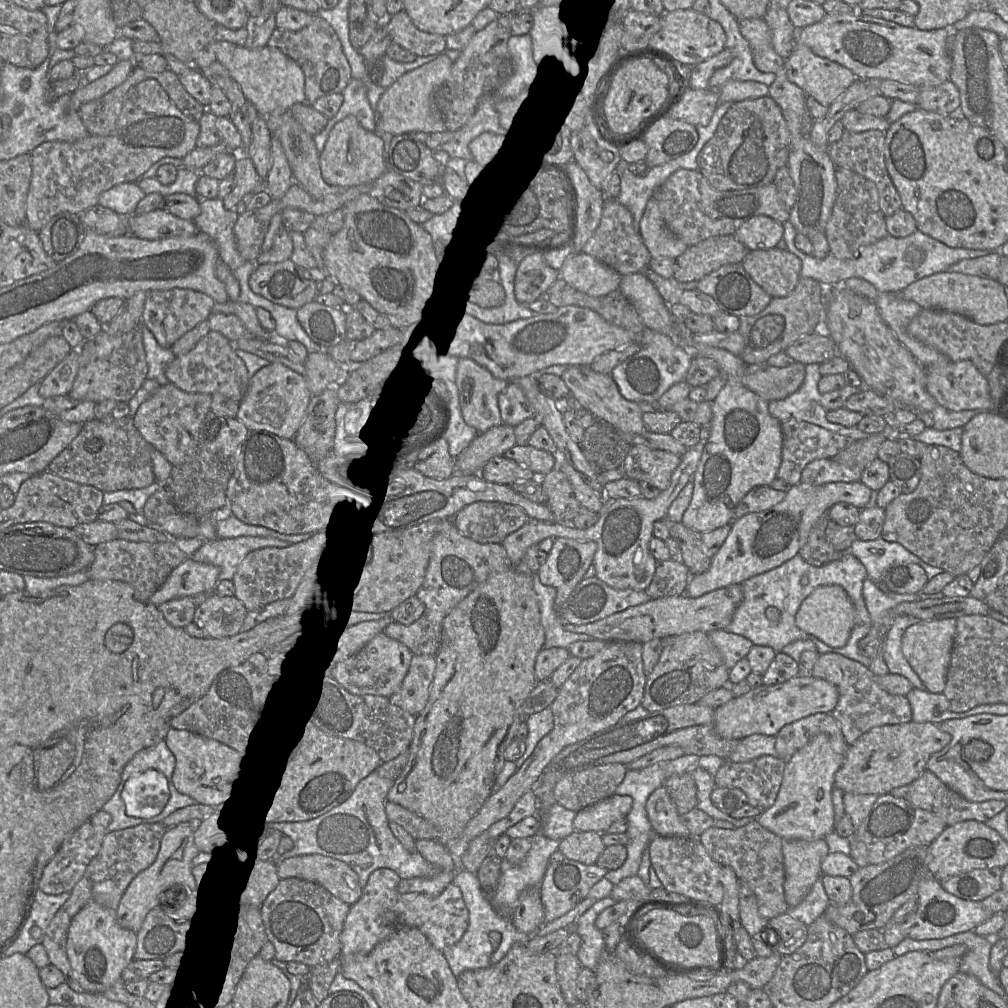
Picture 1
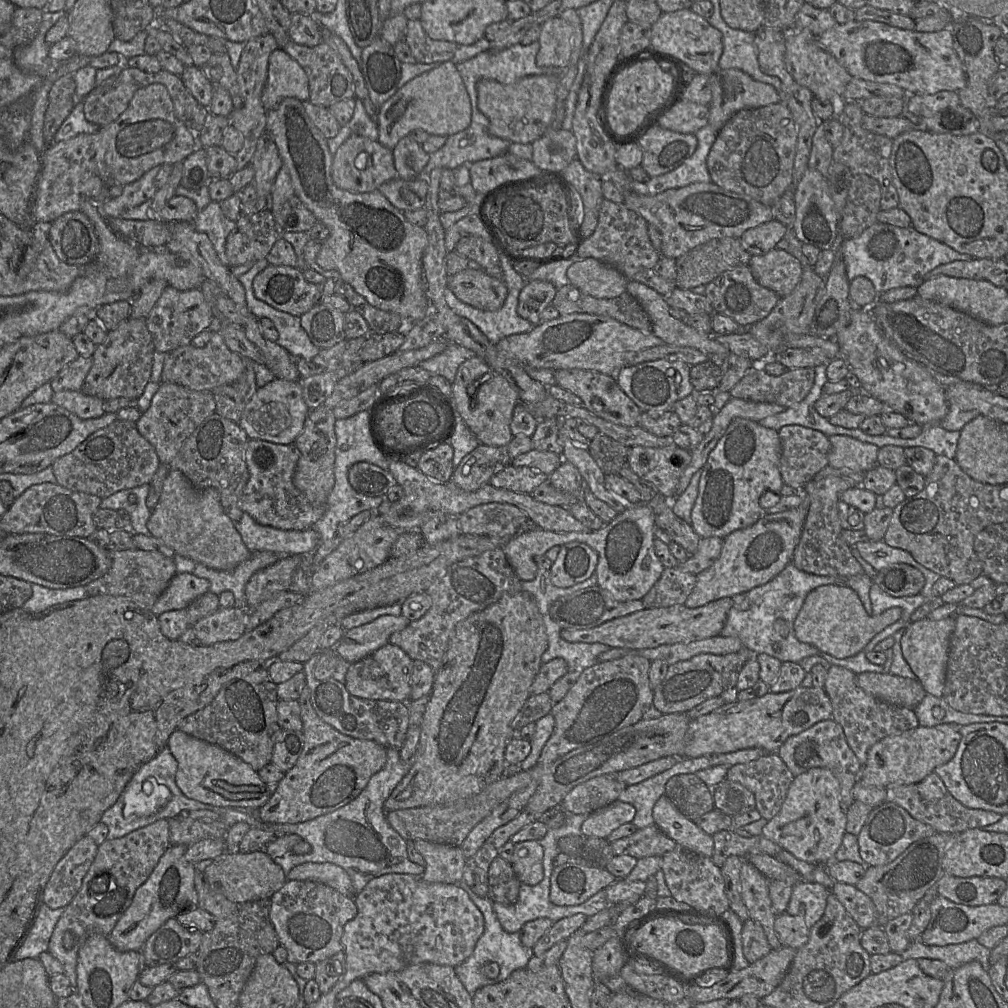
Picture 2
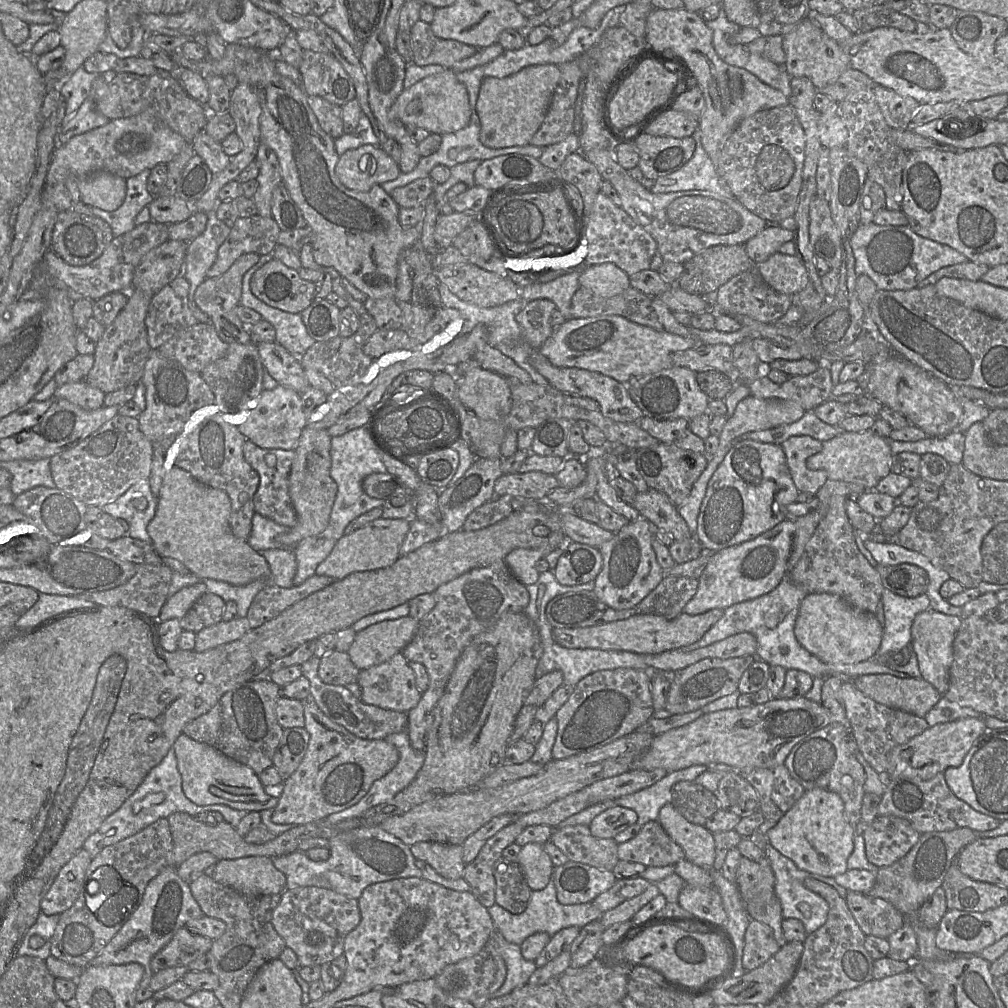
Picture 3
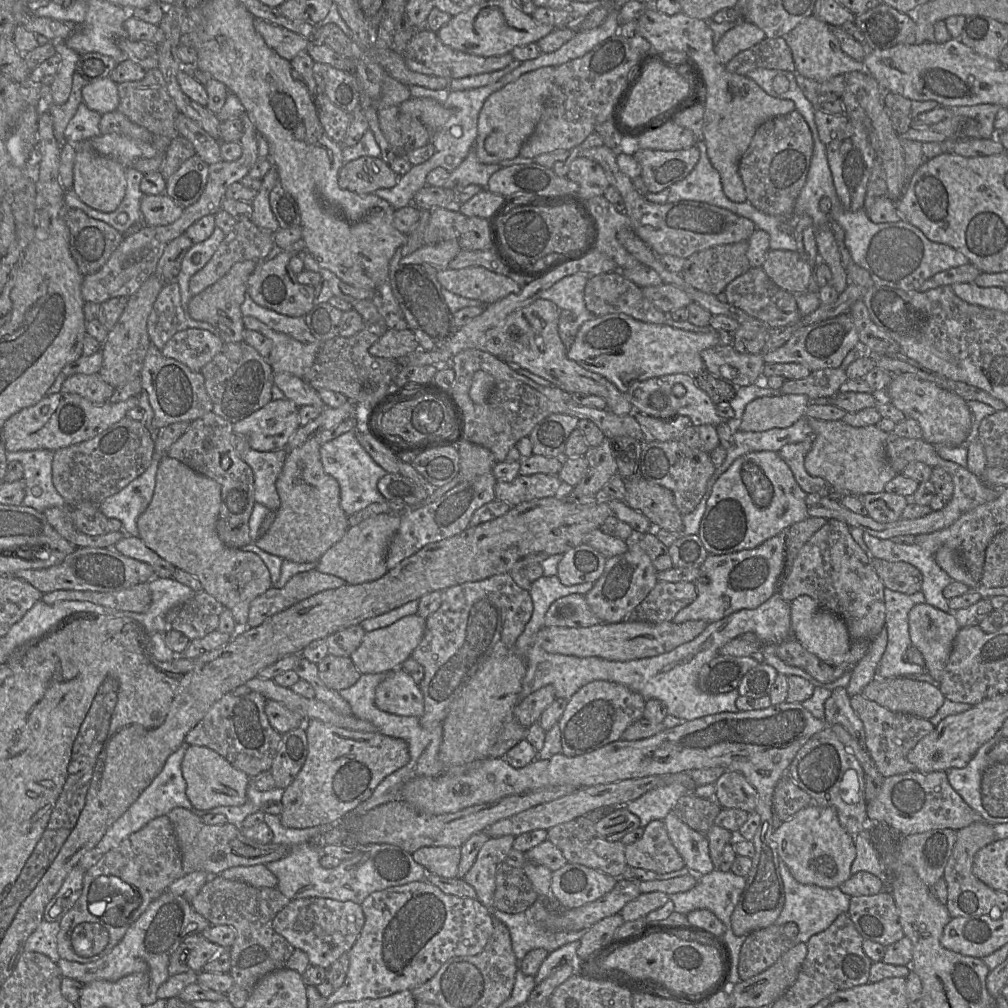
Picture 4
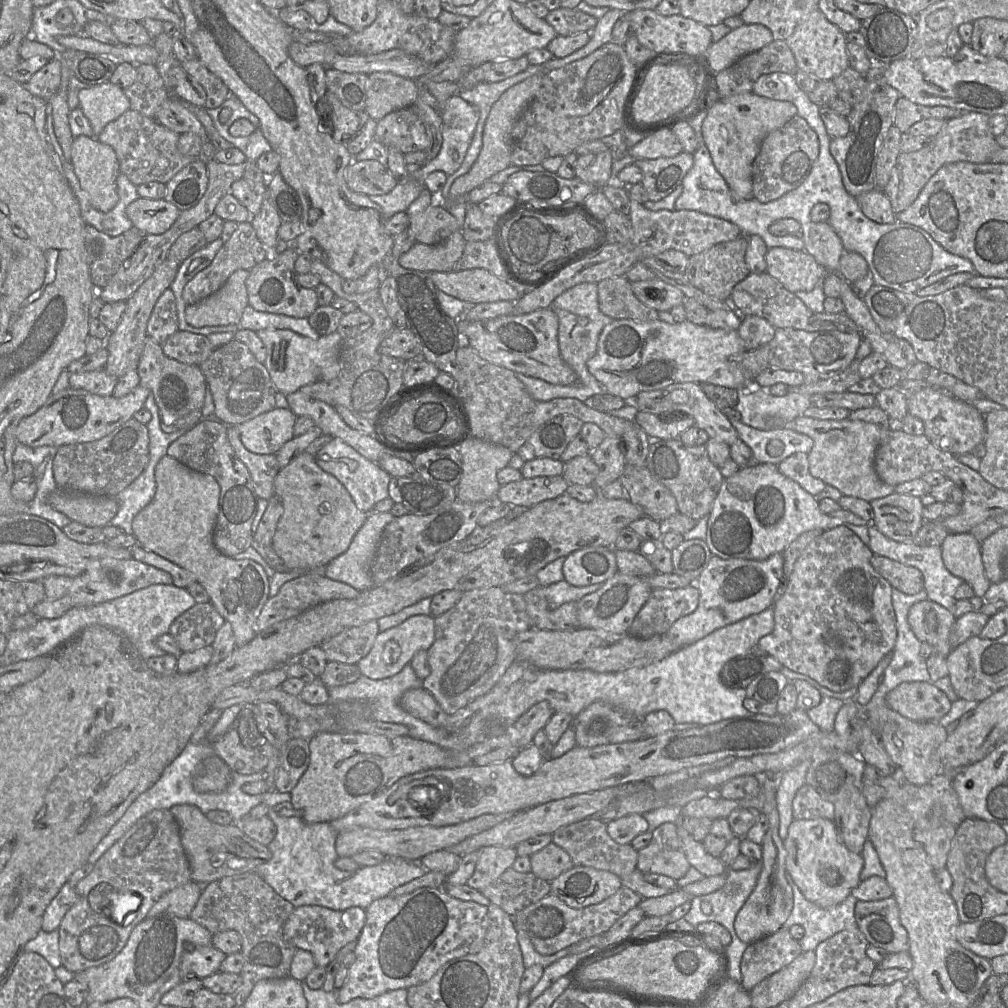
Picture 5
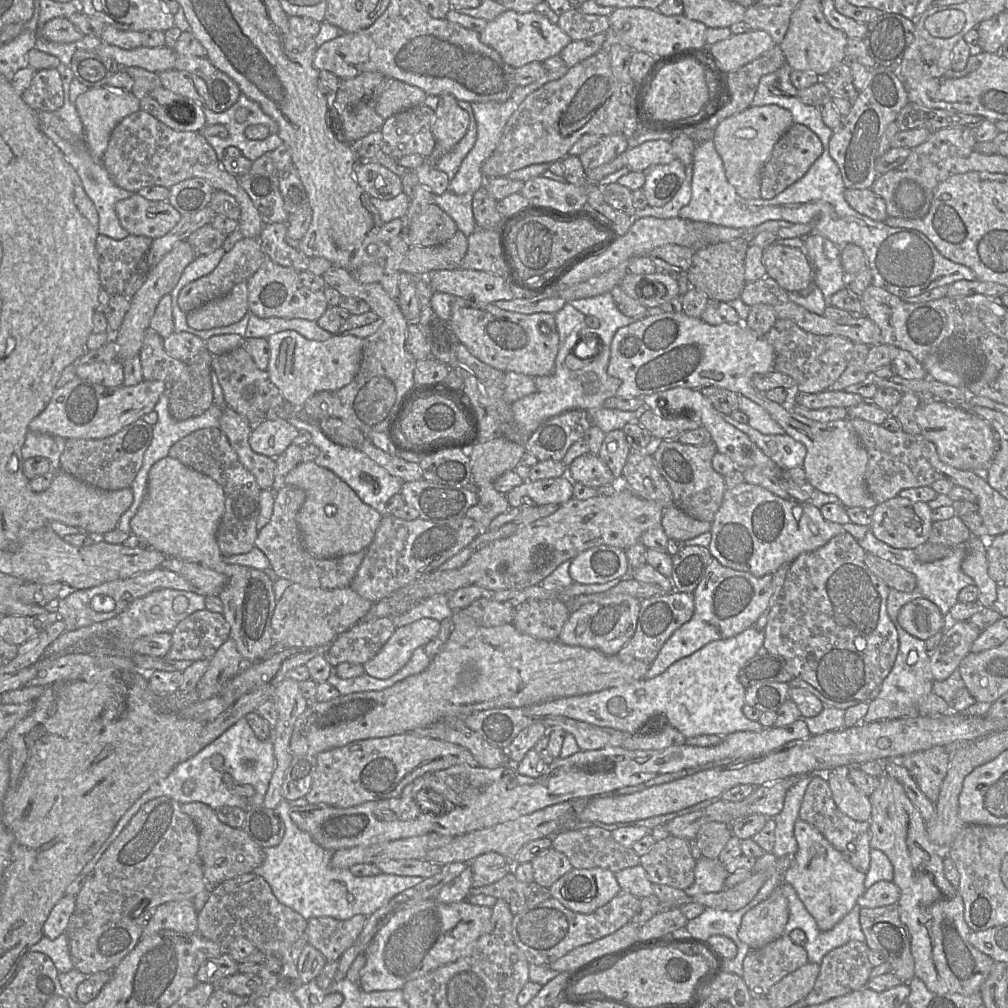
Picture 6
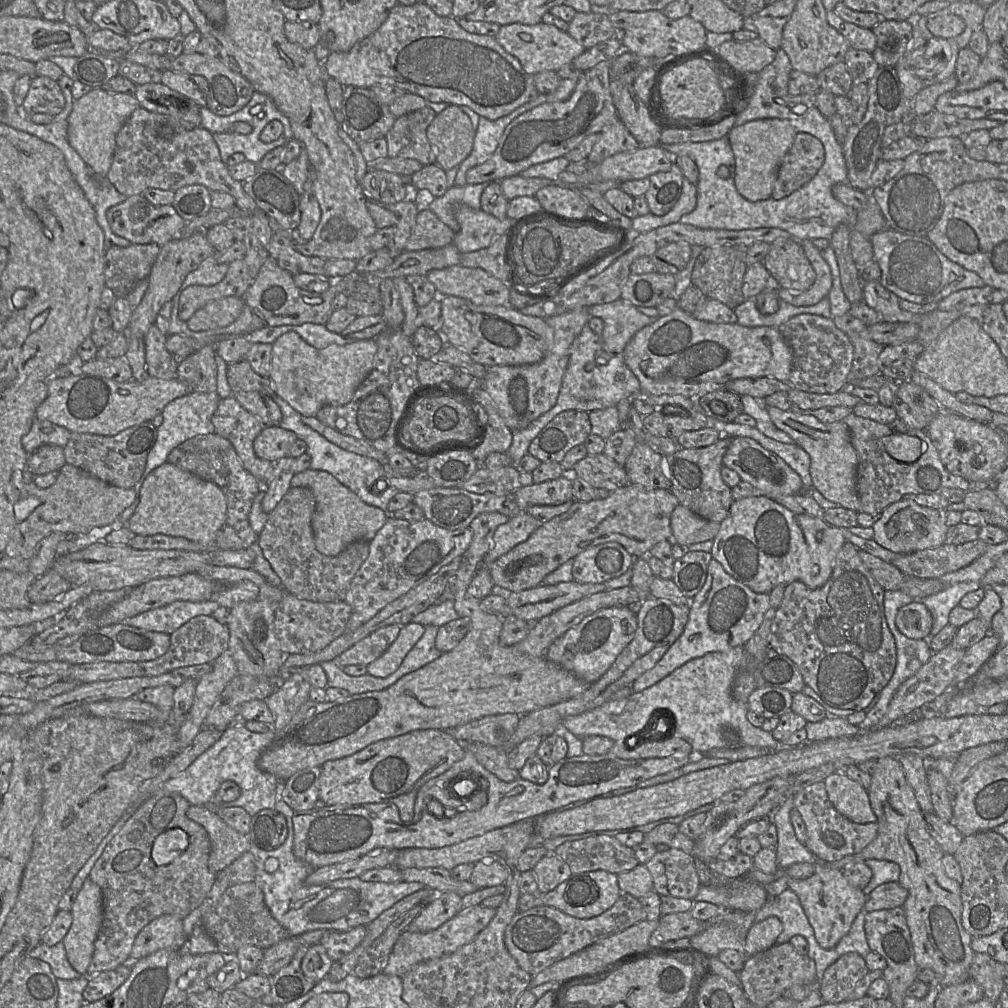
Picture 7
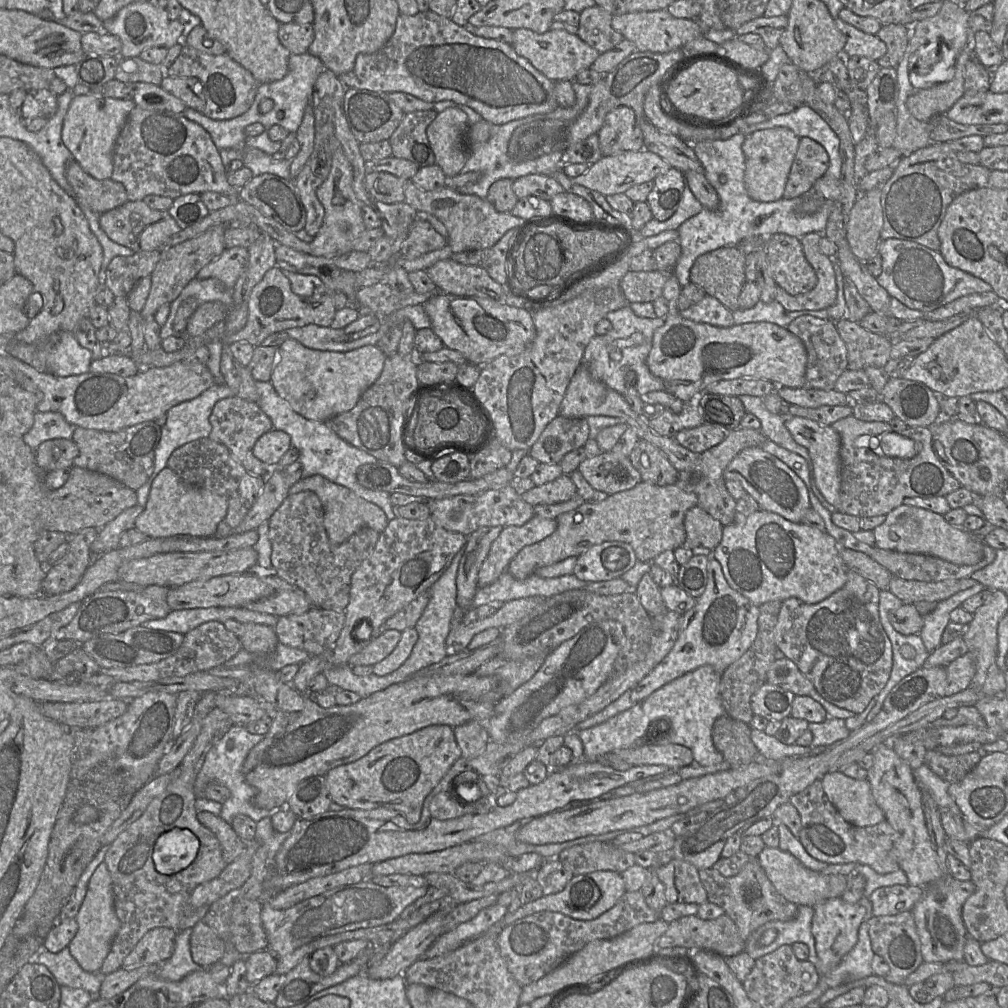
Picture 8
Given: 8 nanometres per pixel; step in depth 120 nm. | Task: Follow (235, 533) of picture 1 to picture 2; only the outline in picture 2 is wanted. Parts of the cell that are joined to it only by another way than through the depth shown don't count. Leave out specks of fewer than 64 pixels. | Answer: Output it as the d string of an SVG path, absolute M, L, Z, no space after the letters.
M243 512L234 526L251 552L271 551L283 555L300 555L313 553L319 545L319 534L312 528L282 530L261 525L246 512Z

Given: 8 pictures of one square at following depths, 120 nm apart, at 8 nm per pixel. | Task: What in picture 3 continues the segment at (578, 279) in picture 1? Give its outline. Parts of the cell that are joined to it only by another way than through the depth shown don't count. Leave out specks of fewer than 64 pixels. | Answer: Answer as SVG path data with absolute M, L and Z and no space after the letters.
M615 264L586 266L579 277L579 285L601 297L613 297L630 287L629 276Z

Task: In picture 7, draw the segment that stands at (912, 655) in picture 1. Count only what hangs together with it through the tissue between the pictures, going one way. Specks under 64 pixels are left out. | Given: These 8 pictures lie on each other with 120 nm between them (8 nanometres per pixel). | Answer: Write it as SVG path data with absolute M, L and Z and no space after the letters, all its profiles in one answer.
M913 601L898 610L895 623L906 637L928 640L933 619L930 611L922 602Z

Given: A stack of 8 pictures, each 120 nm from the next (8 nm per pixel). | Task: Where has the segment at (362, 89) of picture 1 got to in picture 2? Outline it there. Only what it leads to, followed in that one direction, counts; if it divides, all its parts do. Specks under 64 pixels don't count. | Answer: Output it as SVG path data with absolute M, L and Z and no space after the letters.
M355 98L355 109L351 120L339 130L339 133L327 140L332 155L352 135L360 135L372 141L378 141L378 128L376 121L366 112L362 101Z

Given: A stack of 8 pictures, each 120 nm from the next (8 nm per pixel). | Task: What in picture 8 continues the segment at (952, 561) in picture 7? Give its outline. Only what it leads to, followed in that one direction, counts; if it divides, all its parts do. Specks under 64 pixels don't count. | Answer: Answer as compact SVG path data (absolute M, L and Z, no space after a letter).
M984 543L983 558L973 565L956 565L935 556L900 553L874 547L870 558L884 566L893 576L904 580L940 582L970 578L971 575L991 564L996 550Z

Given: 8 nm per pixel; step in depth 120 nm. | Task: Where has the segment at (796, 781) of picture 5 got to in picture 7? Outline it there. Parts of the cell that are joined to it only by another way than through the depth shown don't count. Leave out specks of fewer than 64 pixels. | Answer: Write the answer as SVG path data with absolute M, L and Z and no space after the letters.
M794 796L789 797L779 809L772 814L772 822L777 830L775 848L777 864L780 869L787 869L795 863L816 863L817 858L797 839L790 812L794 809Z

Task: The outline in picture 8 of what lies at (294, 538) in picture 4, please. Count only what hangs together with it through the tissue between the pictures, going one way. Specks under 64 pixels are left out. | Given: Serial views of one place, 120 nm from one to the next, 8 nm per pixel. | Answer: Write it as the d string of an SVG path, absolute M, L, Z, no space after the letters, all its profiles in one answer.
M321 475L301 478L290 487L289 495L303 491L312 491L321 500L324 508L324 526L329 541L332 544L341 544L363 527L368 527L381 533L388 524L388 519L380 507L359 497L350 489L331 482Z

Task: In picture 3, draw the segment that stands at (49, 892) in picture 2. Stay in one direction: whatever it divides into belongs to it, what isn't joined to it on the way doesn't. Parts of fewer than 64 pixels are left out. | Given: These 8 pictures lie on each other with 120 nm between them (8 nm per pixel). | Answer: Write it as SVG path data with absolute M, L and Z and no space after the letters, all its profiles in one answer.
M81 848L59 871L41 900L41 911L46 915L61 914L69 909L81 892L91 855Z

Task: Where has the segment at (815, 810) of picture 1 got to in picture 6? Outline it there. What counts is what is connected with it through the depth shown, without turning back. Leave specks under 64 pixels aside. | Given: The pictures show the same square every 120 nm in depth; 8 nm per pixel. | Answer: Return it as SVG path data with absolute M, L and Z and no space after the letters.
M801 819L795 821L794 837L798 849L791 866L783 875L784 883L794 888L818 928L829 931L852 910L865 892L866 874L856 870L842 852L835 849L816 828Z

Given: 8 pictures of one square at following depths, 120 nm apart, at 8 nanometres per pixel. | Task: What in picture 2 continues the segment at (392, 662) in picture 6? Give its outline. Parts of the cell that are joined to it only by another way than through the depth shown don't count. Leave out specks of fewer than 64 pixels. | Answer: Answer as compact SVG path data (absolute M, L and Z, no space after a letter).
M383 615L344 632L335 645L335 653L349 664L355 663L389 643L390 636L410 621L404 616Z

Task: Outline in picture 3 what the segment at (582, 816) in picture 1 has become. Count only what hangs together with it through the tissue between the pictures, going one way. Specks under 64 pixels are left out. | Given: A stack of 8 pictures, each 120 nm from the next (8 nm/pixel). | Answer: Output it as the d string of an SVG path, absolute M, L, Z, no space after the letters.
M615 806L597 815L589 825L596 838L614 838L620 832L637 823L637 813L629 808Z

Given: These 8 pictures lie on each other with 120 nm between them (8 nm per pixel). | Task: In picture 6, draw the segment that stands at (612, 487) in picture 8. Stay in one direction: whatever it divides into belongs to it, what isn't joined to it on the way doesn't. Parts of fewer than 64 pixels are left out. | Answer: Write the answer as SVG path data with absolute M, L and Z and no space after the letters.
M590 452L575 458L567 467L566 474L573 482L587 487L599 488L602 485L618 483L610 468L598 455Z

